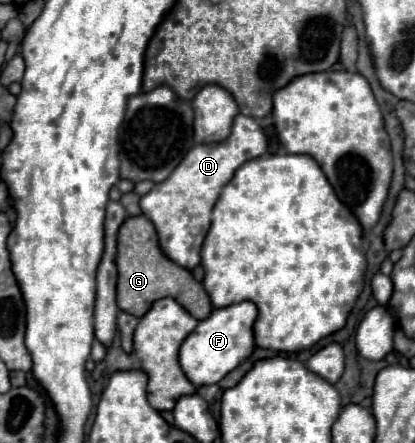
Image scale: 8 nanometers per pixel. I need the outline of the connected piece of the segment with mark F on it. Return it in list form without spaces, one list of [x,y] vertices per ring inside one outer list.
[[[242,301],[230,307],[214,309],[208,319],[202,319],[198,323],[198,327],[186,337],[186,341],[180,347],[180,367],[184,369],[192,385],[202,387],[218,383],[252,355],[256,347],[254,343],[256,317],[258,317],[258,307],[254,307],[254,303],[250,301]]]

